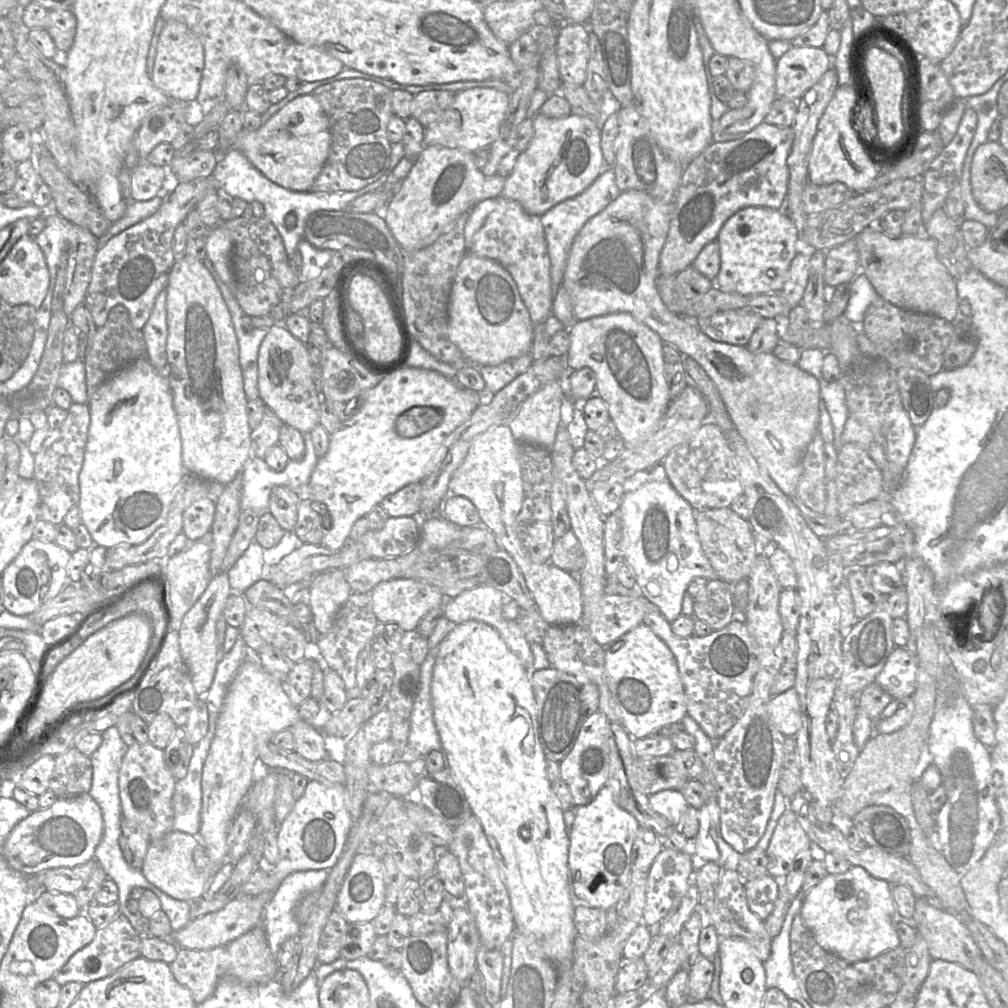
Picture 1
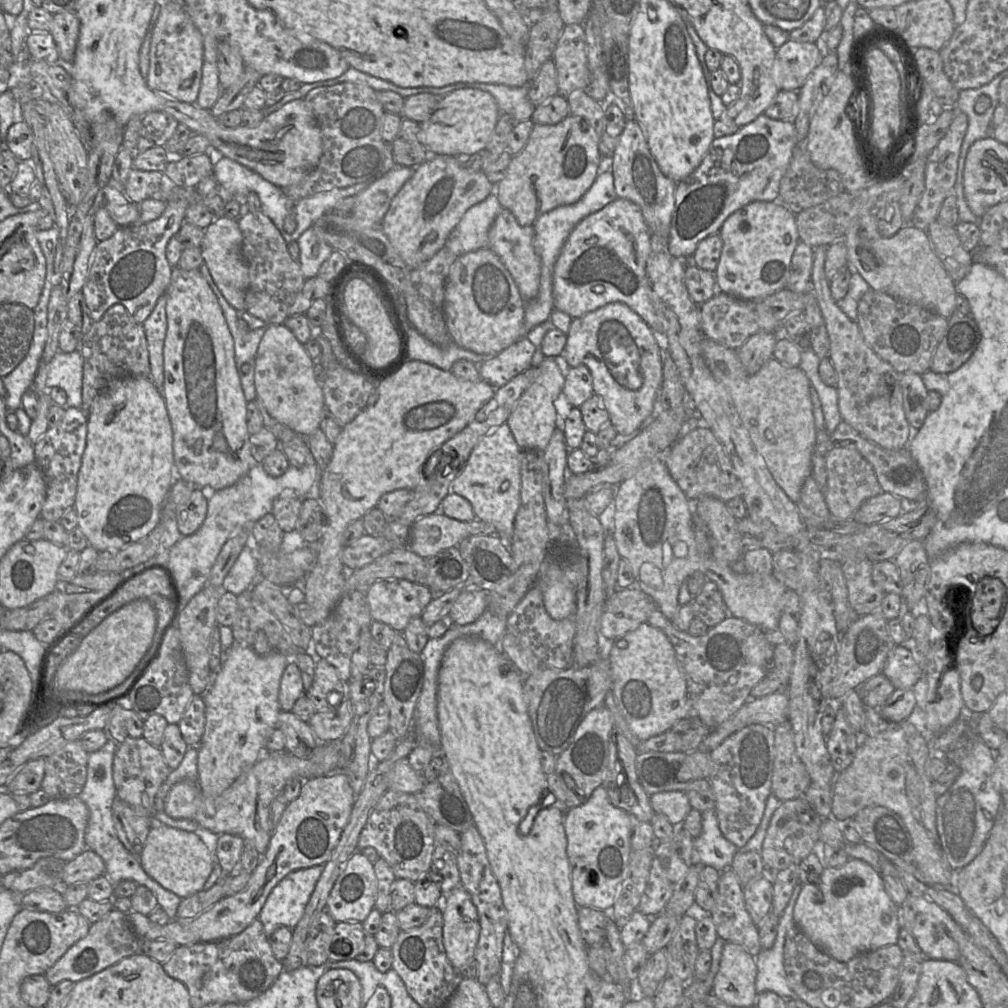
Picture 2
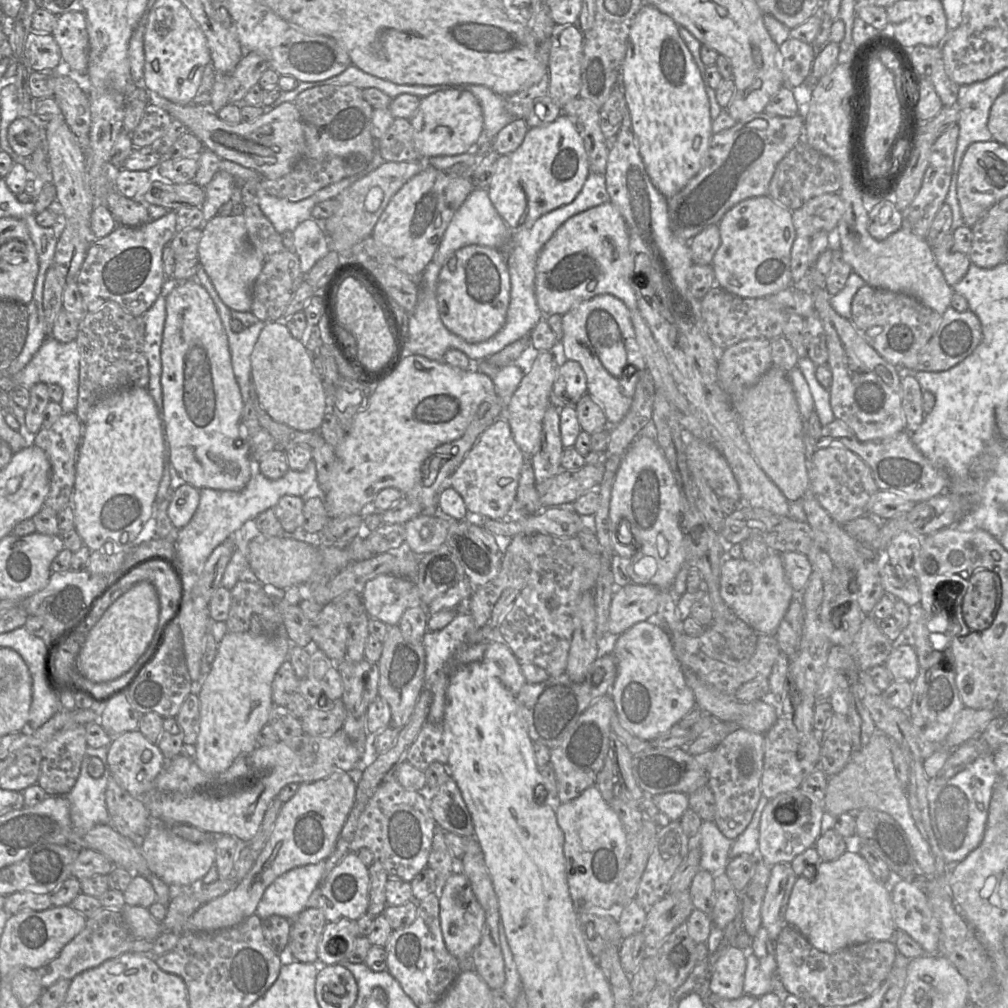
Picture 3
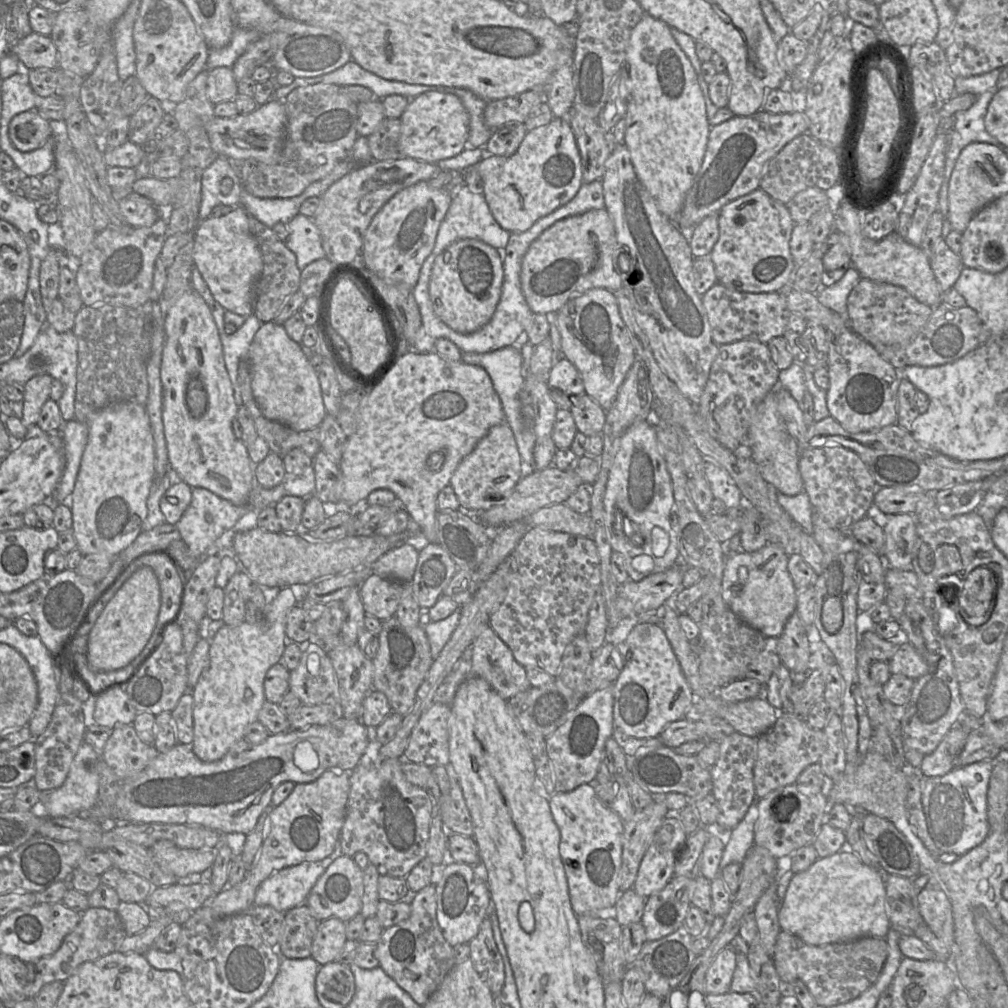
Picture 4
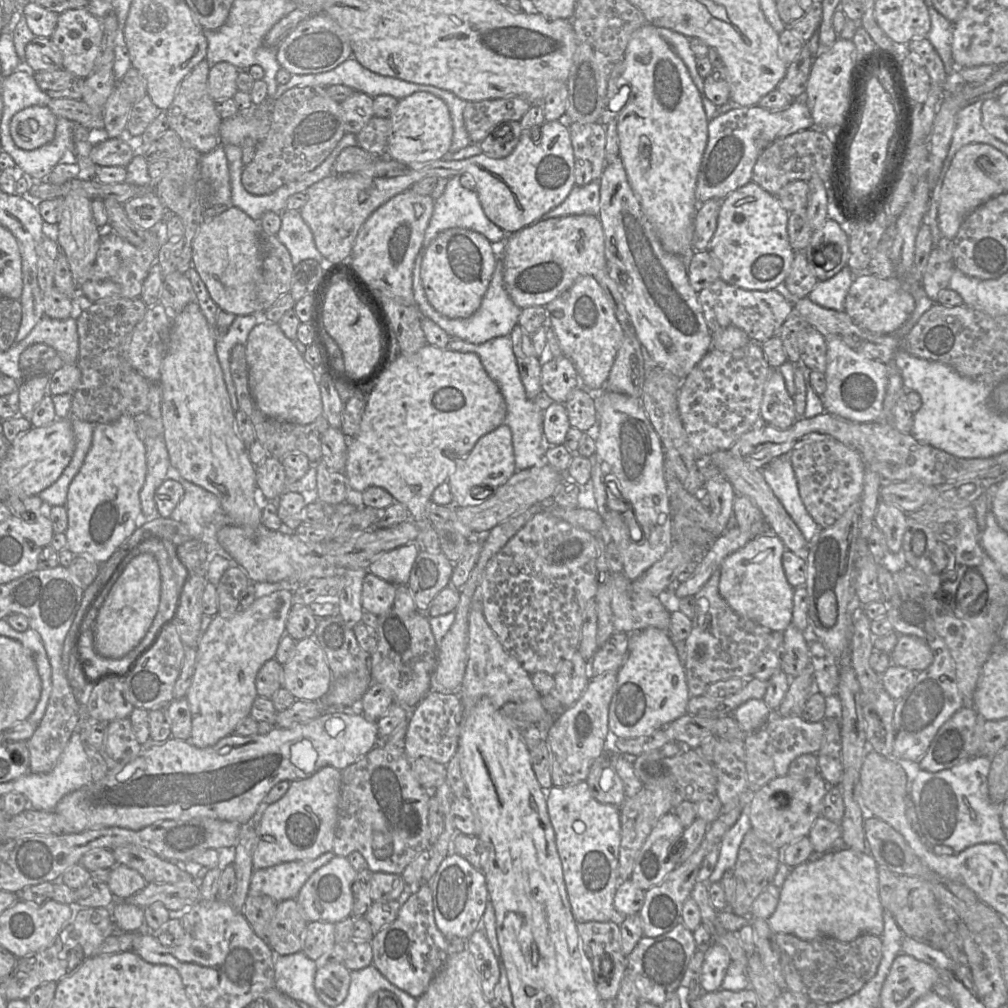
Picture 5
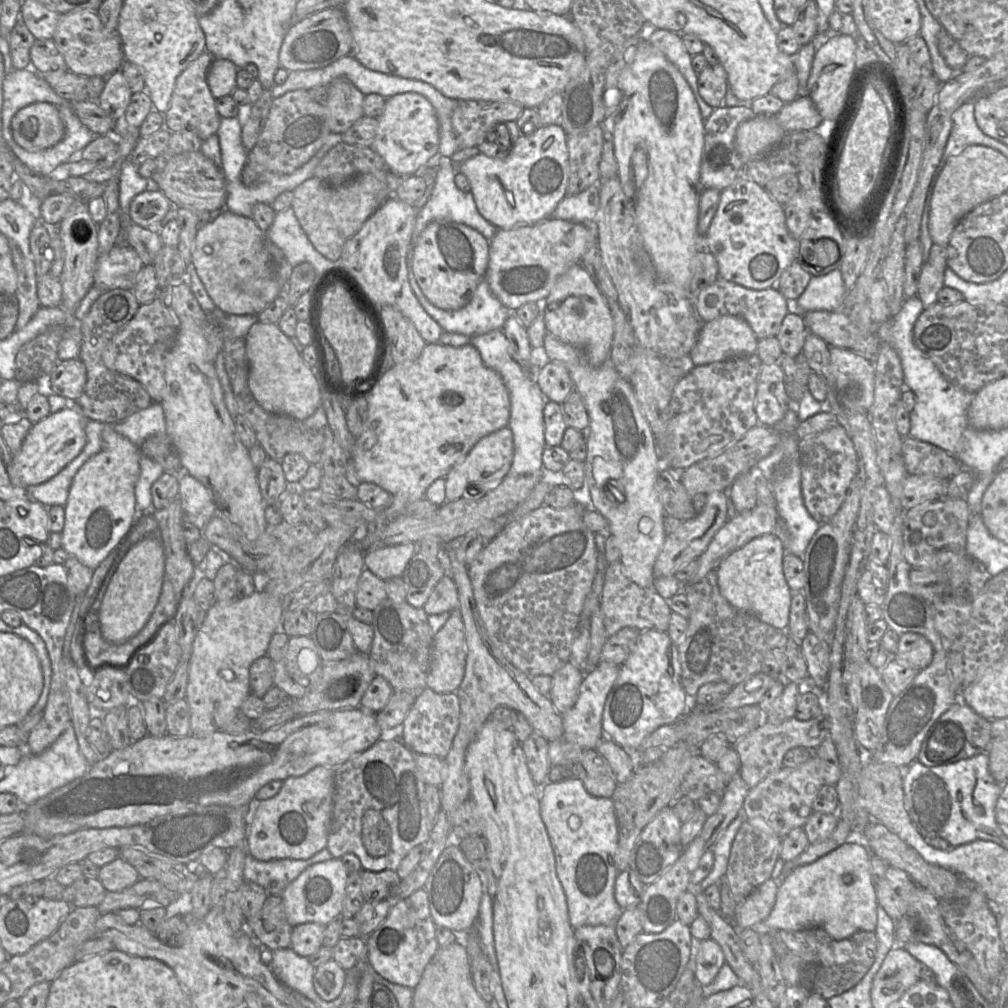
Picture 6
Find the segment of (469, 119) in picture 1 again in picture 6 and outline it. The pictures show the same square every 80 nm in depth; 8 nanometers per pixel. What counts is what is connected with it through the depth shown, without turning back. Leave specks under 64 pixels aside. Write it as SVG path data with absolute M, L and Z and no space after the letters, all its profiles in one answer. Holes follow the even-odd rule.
M406 92L387 98L384 111L377 119L377 133L370 148L382 157L391 173L407 177L425 166L437 166L439 121L426 97Z

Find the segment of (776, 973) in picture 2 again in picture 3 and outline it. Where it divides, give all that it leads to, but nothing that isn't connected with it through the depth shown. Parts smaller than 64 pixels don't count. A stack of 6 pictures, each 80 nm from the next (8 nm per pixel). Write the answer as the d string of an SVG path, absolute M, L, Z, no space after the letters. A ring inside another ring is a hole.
M751 951L746 953L746 970L744 974L743 993L755 998L759 998L768 993L775 993L777 995L789 994L784 992L783 985L778 979L776 971L773 978L767 977L761 968L760 960Z

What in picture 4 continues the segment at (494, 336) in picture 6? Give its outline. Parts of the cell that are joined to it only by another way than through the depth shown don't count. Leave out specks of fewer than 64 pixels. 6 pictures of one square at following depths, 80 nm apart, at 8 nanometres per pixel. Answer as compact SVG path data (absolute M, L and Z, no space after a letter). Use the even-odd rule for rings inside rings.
M519 343L517 345L511 345L492 352L481 354L462 352L461 360L466 364L480 366L488 373L492 381L493 388L500 398L505 414L505 422L513 431L518 451L525 467L525 473L529 473L535 470L533 452L536 436L530 426L530 423L525 419L522 412L520 392L524 384L524 371L523 360L518 345Z

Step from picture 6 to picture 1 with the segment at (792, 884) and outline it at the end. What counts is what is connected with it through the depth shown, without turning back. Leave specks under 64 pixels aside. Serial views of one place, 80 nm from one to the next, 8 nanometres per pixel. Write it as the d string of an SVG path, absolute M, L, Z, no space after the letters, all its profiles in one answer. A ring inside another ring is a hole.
M852 865L845 873L827 874L812 888L804 897L800 915L817 944L826 952L849 963L869 960L900 947L897 932L900 917L893 900L892 887L887 881L870 875L863 867Z

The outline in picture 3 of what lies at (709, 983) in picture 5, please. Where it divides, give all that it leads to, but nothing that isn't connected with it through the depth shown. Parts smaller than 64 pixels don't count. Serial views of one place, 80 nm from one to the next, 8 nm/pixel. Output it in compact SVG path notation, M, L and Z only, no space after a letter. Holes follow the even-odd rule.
M729 946L718 958L709 986L712 994L728 1000L744 995L746 953L737 947Z

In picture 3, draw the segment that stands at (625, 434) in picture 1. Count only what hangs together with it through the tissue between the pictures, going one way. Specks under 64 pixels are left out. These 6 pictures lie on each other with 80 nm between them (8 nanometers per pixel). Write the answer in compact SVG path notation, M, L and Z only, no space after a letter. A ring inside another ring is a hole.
M601 294L578 303L562 315L560 352L564 359L581 365L587 378L587 394L602 406L609 426L618 424L625 417L637 383L647 369L636 341L630 313L627 306L615 296Z

